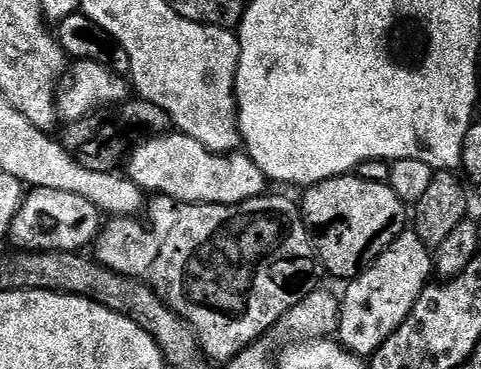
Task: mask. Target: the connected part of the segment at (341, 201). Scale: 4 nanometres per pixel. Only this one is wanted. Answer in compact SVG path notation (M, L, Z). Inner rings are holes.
M354 172L305 187L303 194L302 219L321 269L341 280L361 274L408 226L408 206L389 184L364 180Z

